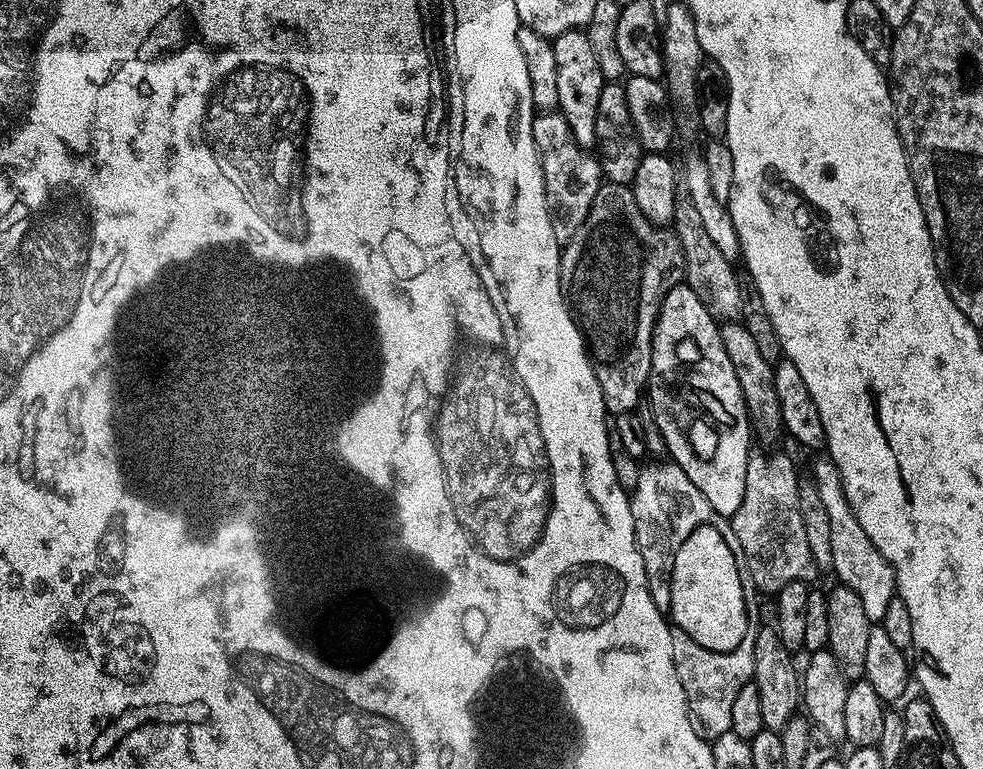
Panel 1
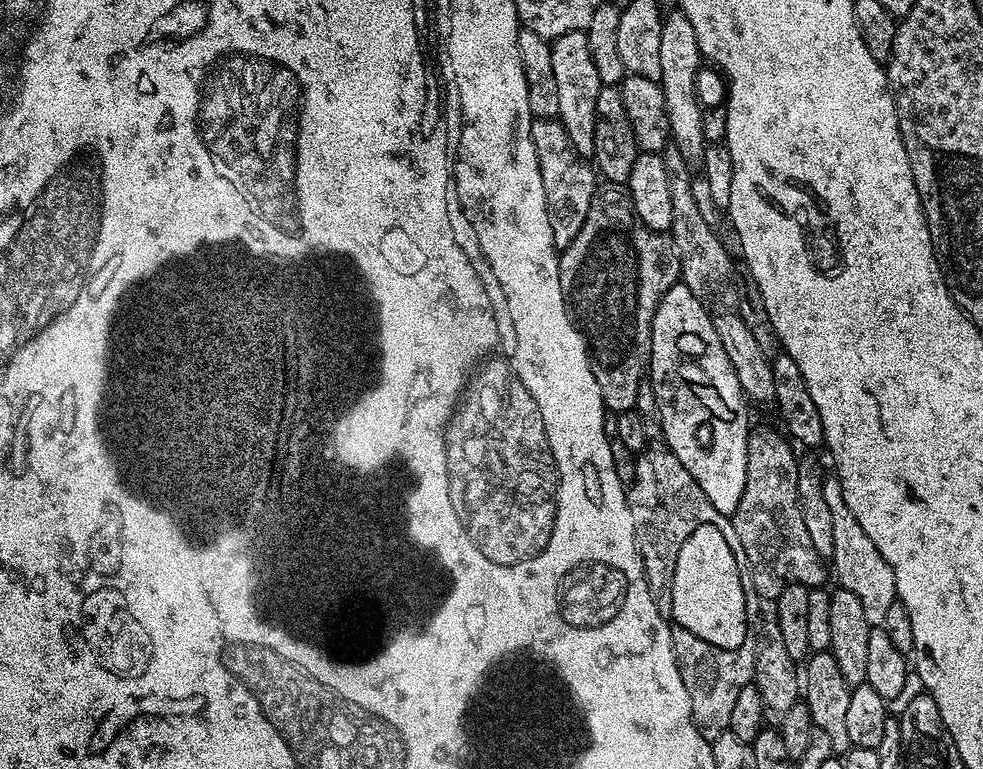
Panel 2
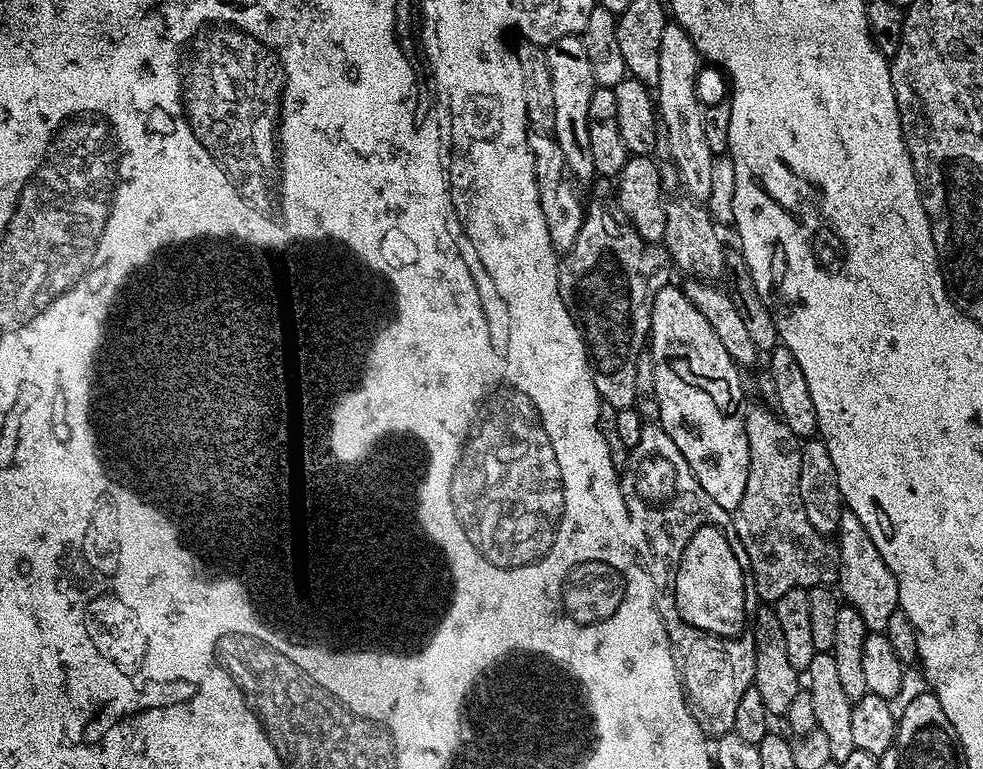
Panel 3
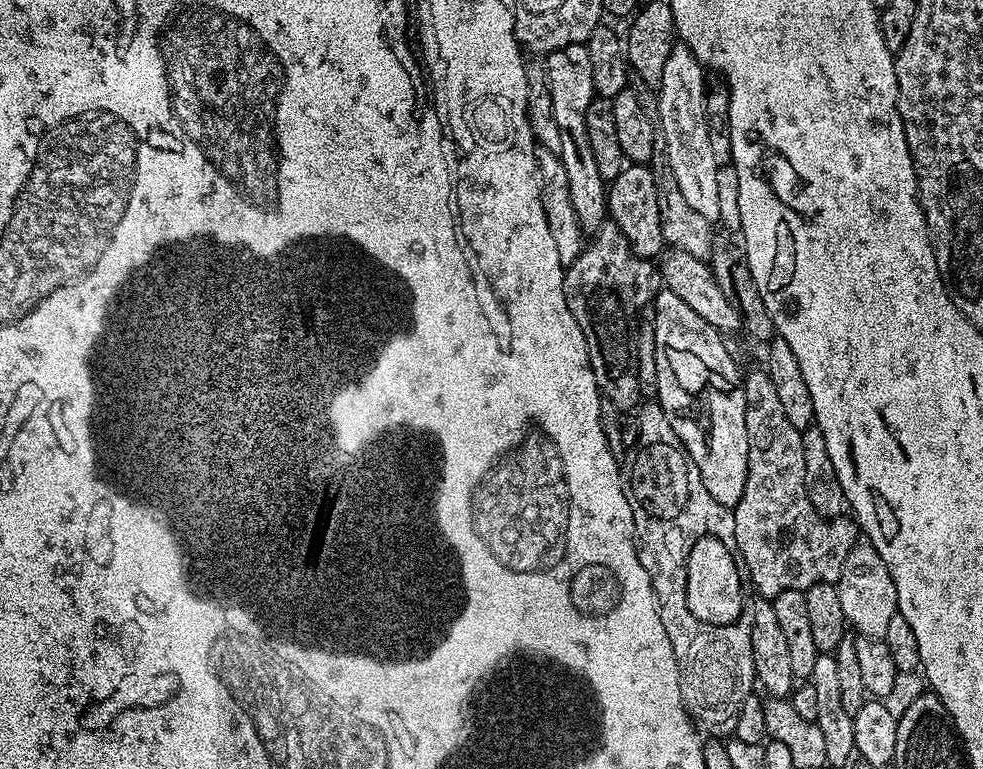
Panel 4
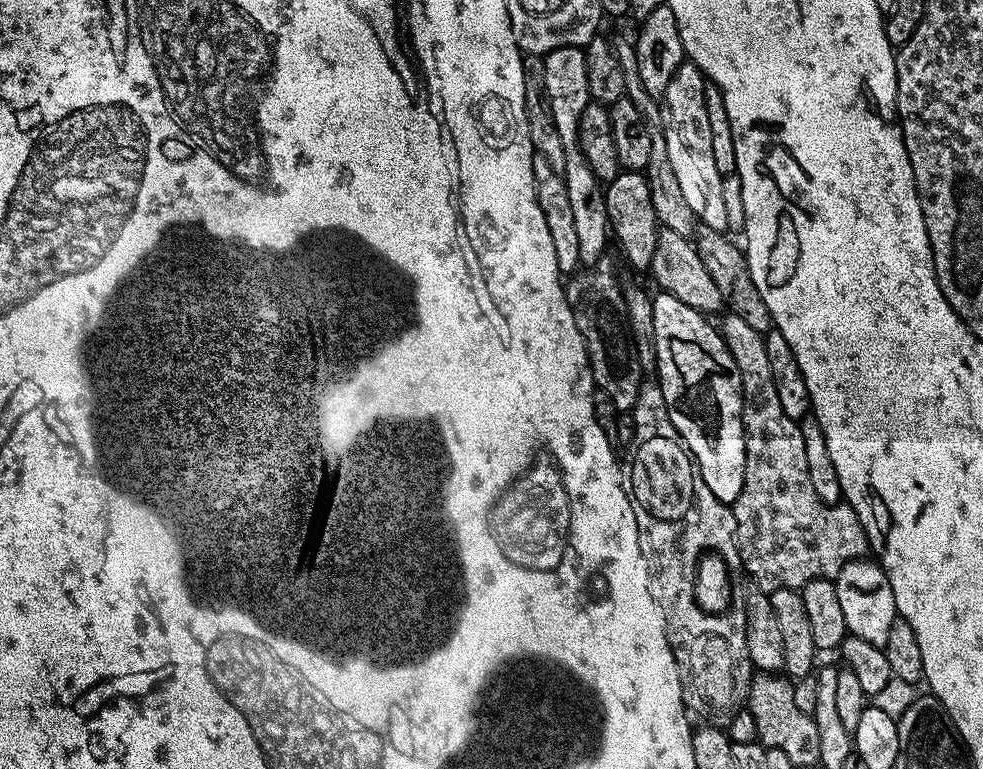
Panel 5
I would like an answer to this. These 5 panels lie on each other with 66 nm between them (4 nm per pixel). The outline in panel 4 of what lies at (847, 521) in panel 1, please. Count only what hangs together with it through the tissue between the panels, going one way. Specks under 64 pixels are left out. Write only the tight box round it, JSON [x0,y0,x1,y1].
[836,542,898,640]

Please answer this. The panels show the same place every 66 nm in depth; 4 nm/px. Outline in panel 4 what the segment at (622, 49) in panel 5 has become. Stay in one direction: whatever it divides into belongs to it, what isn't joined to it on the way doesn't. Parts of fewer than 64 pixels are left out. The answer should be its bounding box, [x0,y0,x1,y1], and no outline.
[630,79,714,261]

